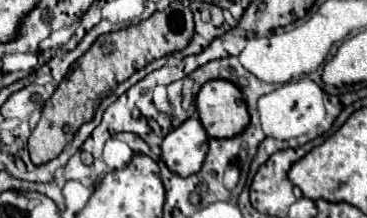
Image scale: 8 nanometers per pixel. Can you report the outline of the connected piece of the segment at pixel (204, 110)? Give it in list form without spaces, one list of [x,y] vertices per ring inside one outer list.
[[[207,81],[197,93],[199,119],[215,139],[235,137],[249,125],[249,113],[239,87],[231,81]]]

